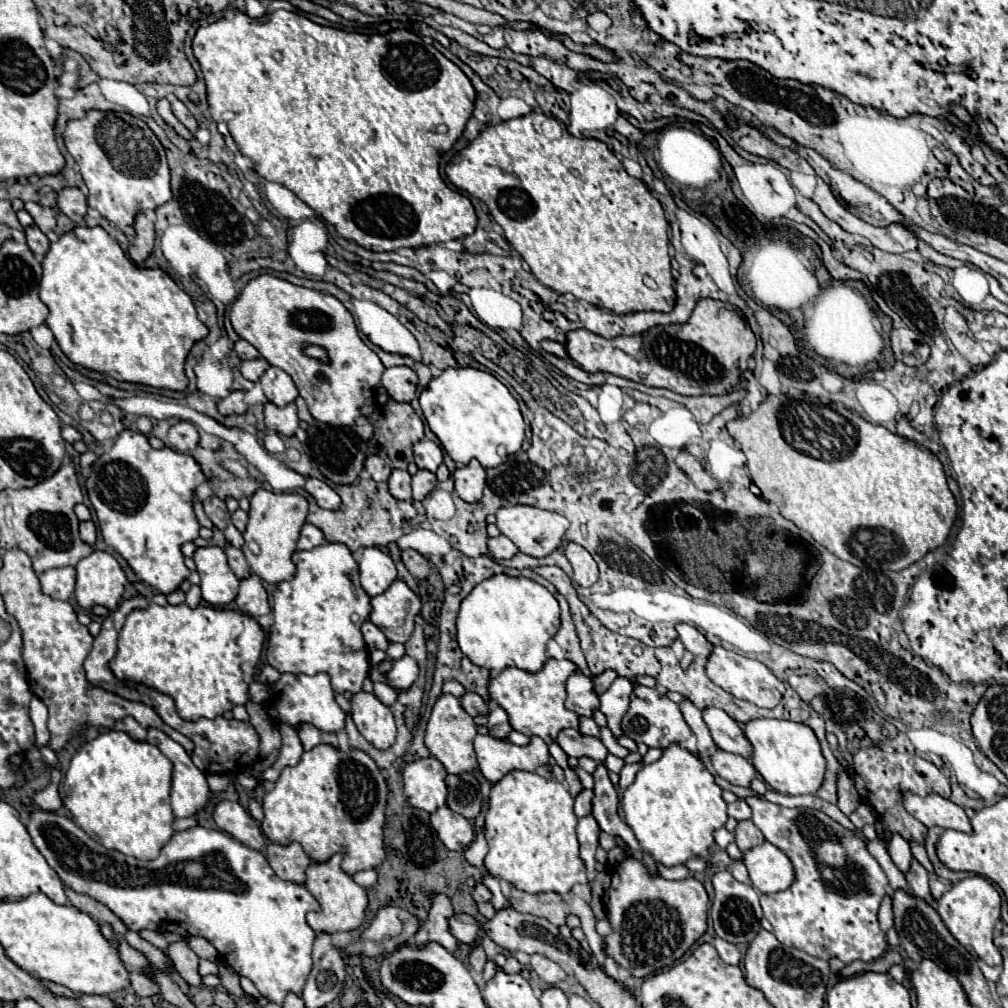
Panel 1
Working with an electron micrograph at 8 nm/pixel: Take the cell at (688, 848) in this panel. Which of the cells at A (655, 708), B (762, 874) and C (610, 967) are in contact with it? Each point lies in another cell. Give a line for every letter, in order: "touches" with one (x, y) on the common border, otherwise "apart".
A: touches (673, 742)
B: apart
C: apart

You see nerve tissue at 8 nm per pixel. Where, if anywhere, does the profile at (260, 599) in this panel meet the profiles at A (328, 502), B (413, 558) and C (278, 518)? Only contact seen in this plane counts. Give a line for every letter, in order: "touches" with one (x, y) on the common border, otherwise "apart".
A: apart
B: apart
C: touches (257, 576)

